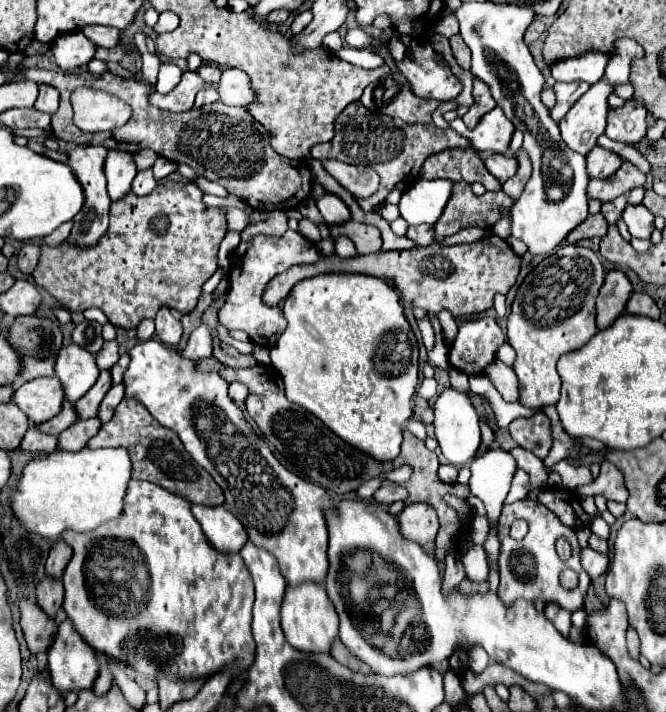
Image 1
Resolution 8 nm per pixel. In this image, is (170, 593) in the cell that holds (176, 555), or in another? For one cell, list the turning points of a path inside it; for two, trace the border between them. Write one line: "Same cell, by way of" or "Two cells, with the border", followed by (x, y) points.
Same cell, by way of (171, 573)

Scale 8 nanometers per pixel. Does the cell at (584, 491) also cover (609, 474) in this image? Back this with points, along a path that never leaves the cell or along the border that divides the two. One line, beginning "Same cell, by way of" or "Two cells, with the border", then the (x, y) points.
Same cell, by way of (597, 487)

